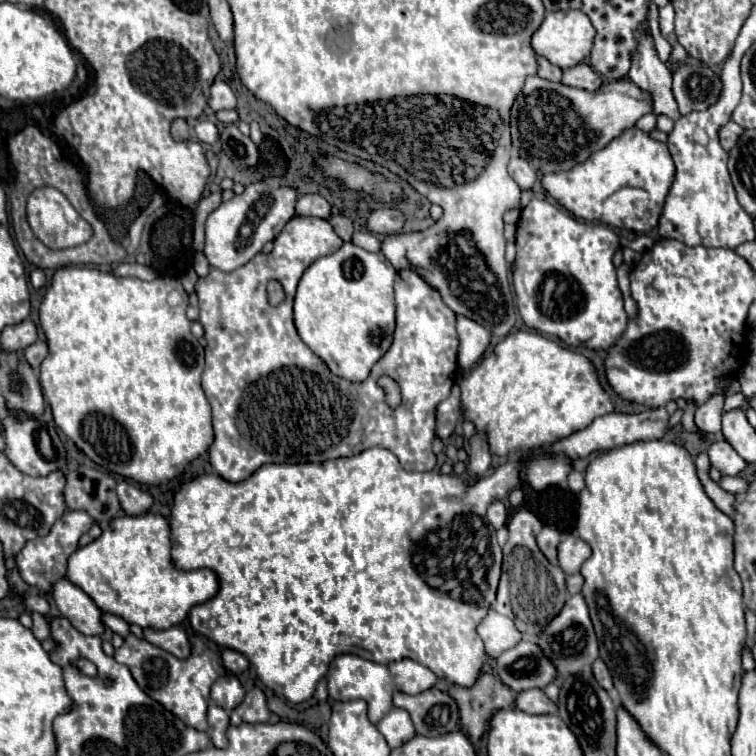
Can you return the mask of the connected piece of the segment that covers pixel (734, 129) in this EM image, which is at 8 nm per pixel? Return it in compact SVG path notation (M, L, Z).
M726 122L722 128L720 128L720 132L718 132L718 136L720 136L720 144L722 144L722 148L728 152L734 144L736 144L736 138L742 134L742 126L736 126L736 122Z

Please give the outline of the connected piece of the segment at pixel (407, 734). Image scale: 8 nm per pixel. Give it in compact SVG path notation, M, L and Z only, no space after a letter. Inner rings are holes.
M394 708L390 710L376 726L382 736L386 738L388 746L390 748L398 748L402 746L404 742L408 742L410 738L414 738L414 726L412 726L412 720L408 716L406 710L400 710L400 708Z

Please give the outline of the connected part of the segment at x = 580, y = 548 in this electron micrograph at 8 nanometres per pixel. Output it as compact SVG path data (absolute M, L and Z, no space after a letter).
M566 534L558 544L558 566L564 570L564 574L576 574L590 554L592 550L582 538L576 534Z

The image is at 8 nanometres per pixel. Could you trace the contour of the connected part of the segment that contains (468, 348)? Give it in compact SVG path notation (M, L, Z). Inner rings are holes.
M458 316L456 328L458 328L458 336L460 336L458 366L462 372L466 372L482 358L484 350L490 344L490 332L466 316Z

